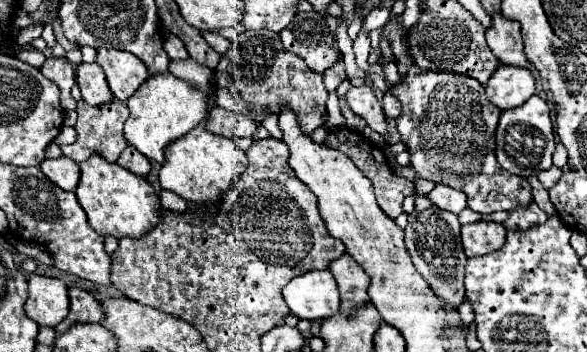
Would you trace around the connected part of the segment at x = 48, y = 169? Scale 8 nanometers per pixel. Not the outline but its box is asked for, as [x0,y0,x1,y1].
[39,157,81,191]

